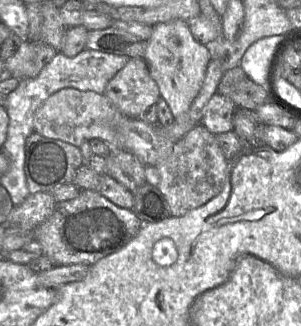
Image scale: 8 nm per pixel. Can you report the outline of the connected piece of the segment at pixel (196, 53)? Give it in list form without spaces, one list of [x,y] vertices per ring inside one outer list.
[[[183,20],[154,25],[146,42],[144,59],[150,75],[157,83],[161,97],[170,107],[174,119],[177,119],[189,110],[202,87],[210,62],[209,49],[195,40],[188,22]]]

